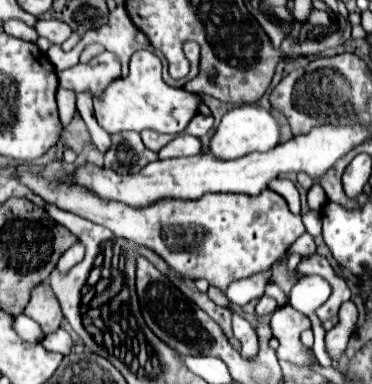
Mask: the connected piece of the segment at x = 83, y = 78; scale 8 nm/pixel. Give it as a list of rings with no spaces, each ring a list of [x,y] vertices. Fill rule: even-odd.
[[[104,52],[88,64],[76,64],[76,68],[60,72],[58,84],[60,84],[60,88],[68,88],[74,92],[88,90],[96,96],[118,76],[120,76],[118,58],[110,52]]]

